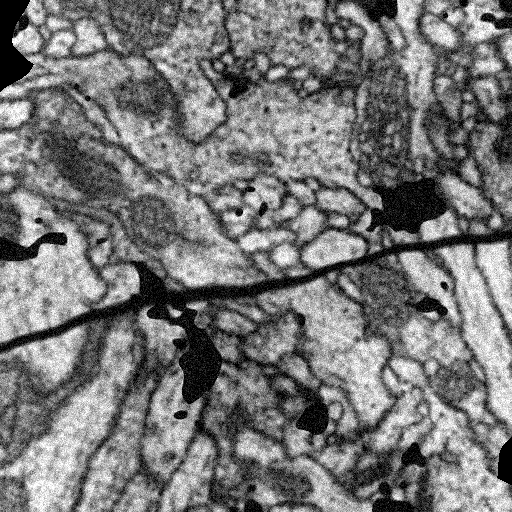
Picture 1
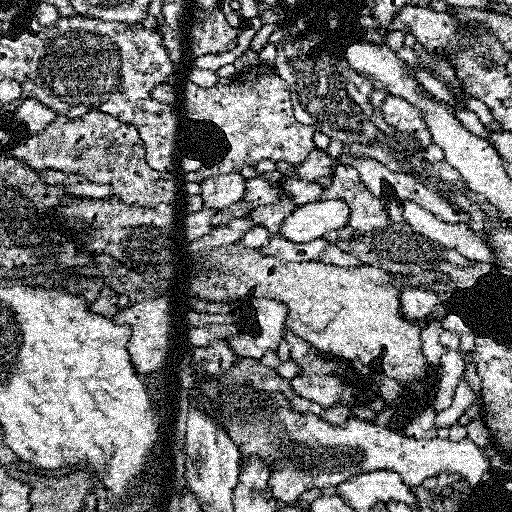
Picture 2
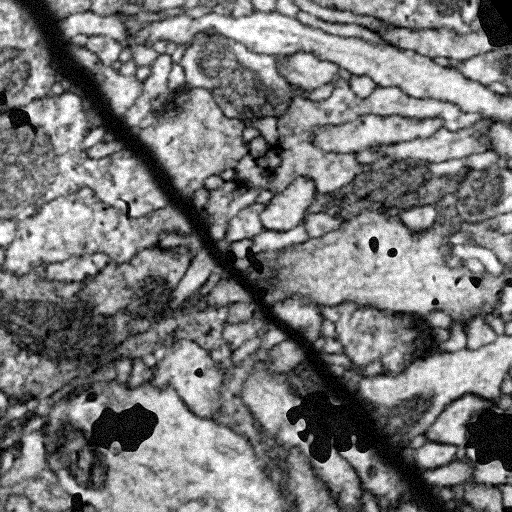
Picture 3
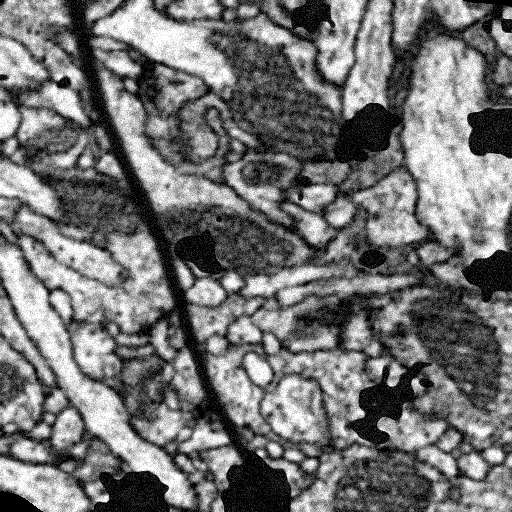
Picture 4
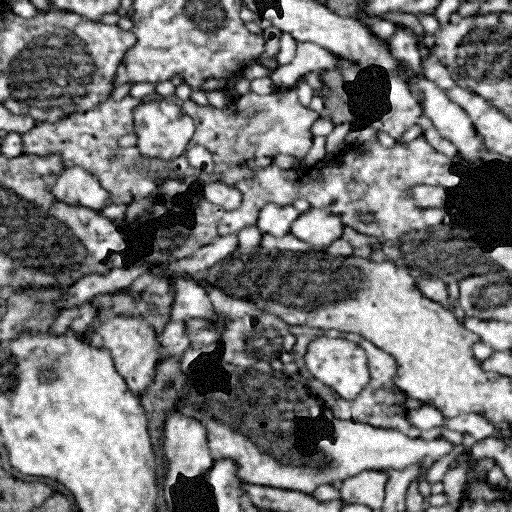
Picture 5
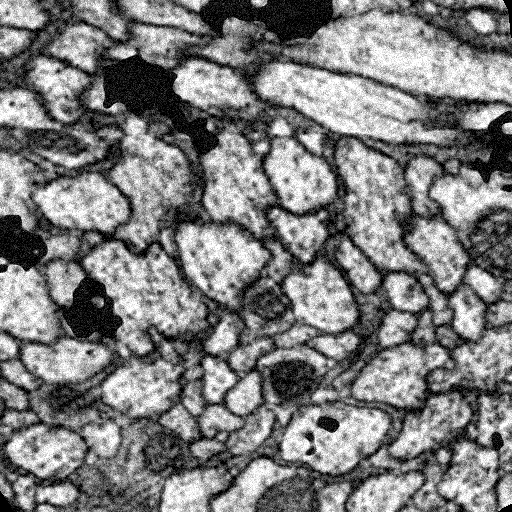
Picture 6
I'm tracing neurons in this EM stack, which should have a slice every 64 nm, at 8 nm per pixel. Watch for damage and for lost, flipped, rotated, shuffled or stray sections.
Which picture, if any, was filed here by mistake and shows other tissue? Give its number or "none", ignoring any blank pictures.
6

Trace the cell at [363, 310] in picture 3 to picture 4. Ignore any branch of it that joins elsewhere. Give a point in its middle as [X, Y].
[163, 90]

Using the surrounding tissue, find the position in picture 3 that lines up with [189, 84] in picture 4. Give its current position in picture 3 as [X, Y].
[399, 363]

